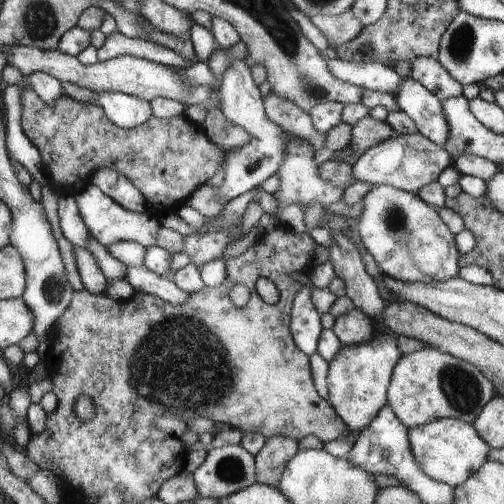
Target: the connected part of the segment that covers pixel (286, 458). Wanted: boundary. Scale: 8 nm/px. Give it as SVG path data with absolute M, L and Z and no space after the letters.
M281 435L269 437L255 456L256 483L275 486L287 463L299 452L299 442Z

